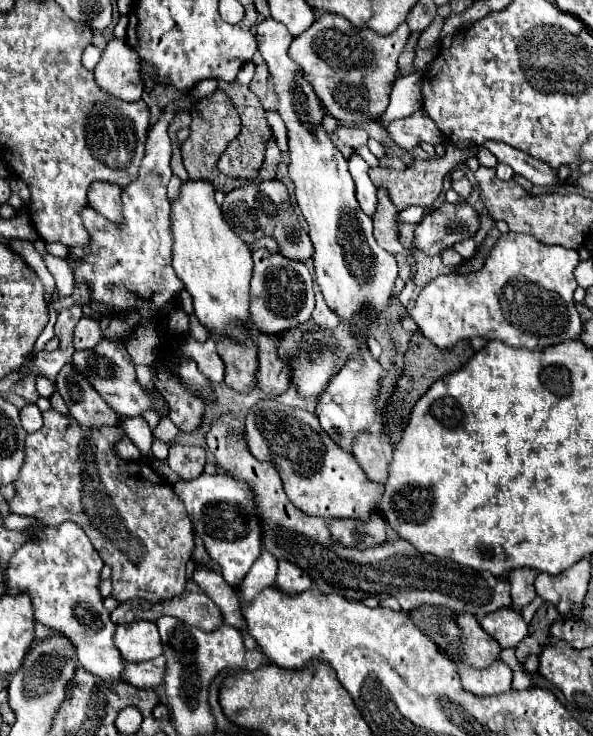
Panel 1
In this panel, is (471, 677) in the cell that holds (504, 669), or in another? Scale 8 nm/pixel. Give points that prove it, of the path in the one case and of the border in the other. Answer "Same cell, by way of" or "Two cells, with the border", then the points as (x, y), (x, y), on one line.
Same cell, by way of (481, 687)

